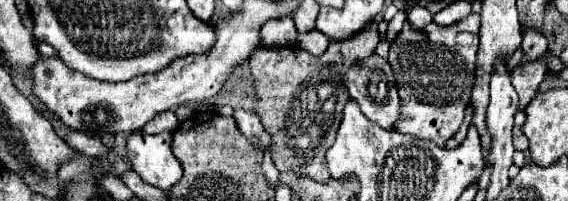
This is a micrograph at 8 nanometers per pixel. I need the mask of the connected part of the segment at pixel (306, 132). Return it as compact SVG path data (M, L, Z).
M371 23L363 33L357 33L355 37L349 37L345 41L331 41L327 51L321 57L313 57L307 51L299 49L297 45L285 45L277 49L257 49L255 55L249 59L253 87L257 105L255 111L261 117L261 123L265 131L271 135L271 157L273 165L279 173L293 171L301 177L309 177L313 181L325 183L329 181L327 165L323 165L323 155L335 141L335 133L339 129L339 121L343 117L343 105L351 101L351 95L347 93L347 87L339 87L339 79L351 69L351 65L361 65L367 57L375 53L375 47L379 45L379 31L377 25Z

